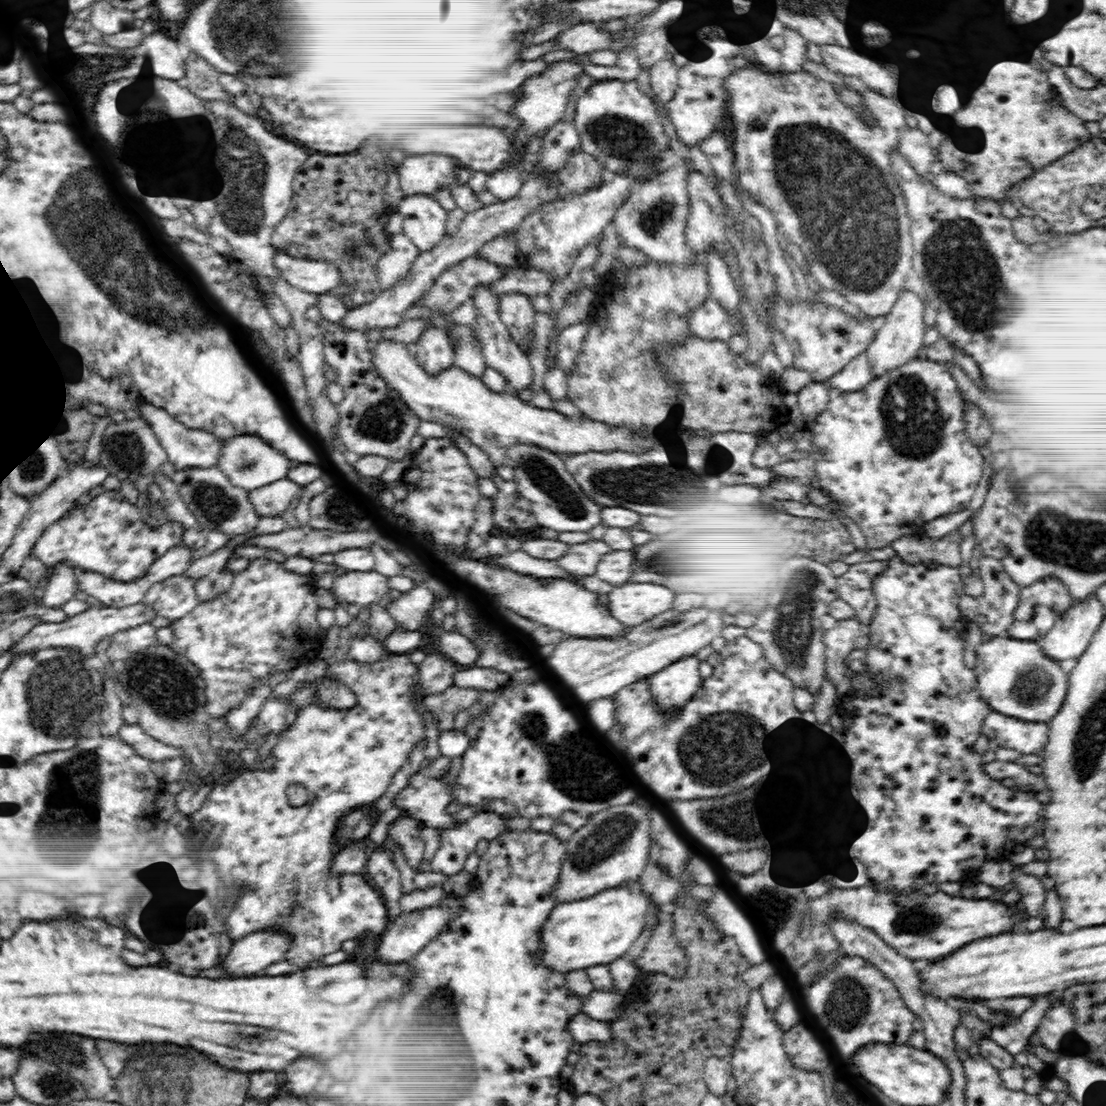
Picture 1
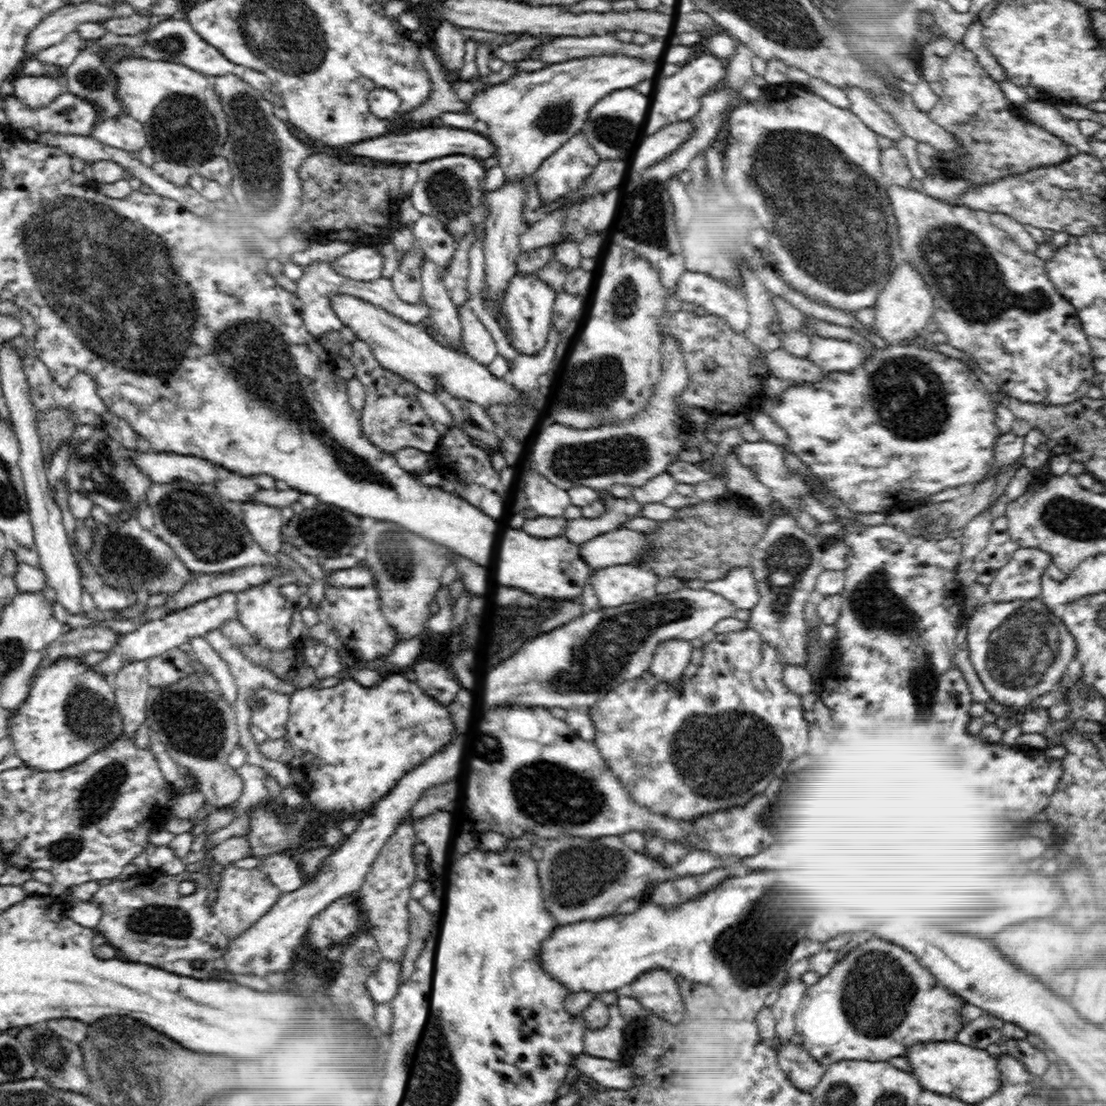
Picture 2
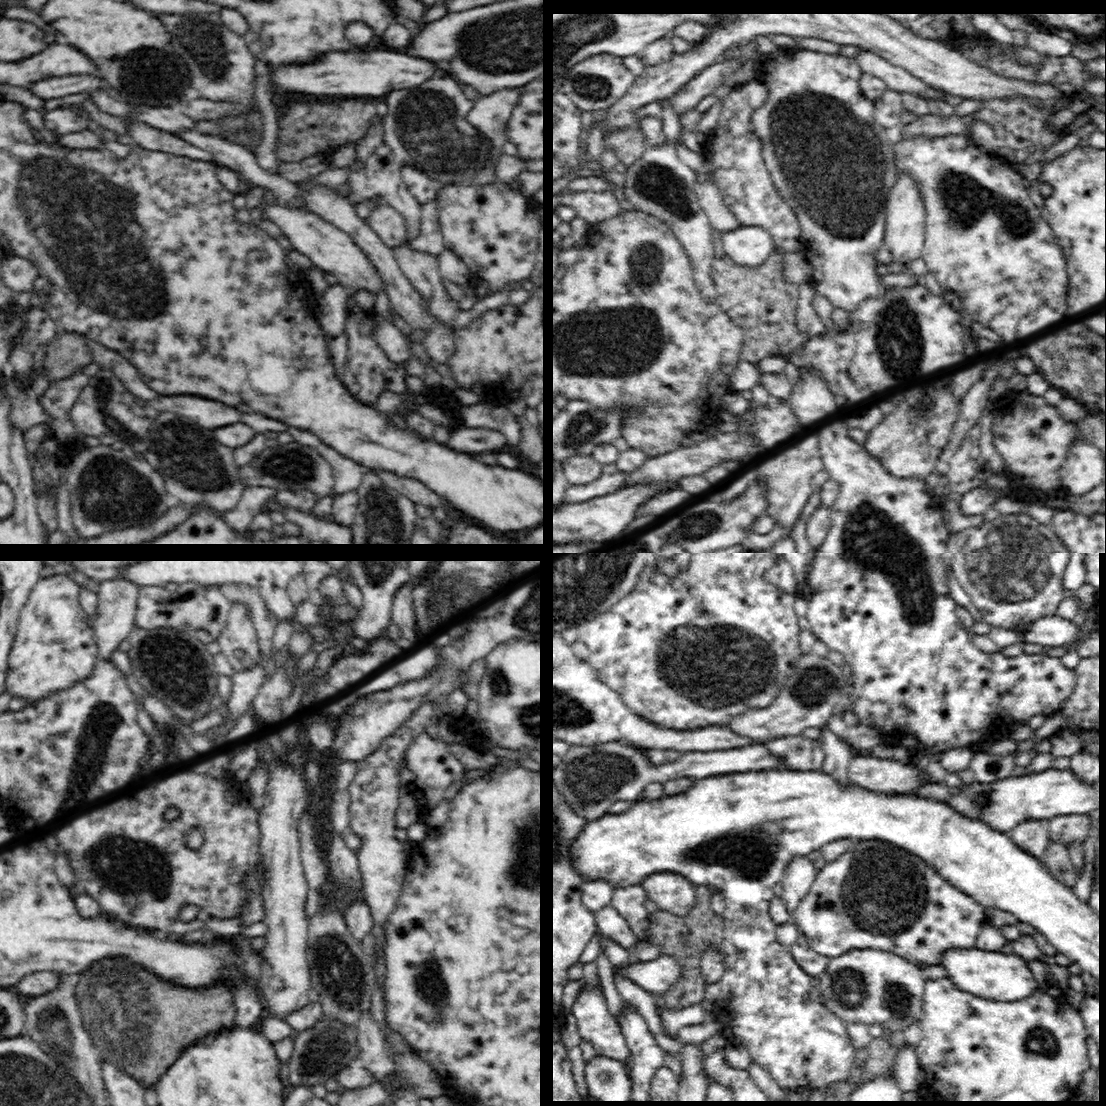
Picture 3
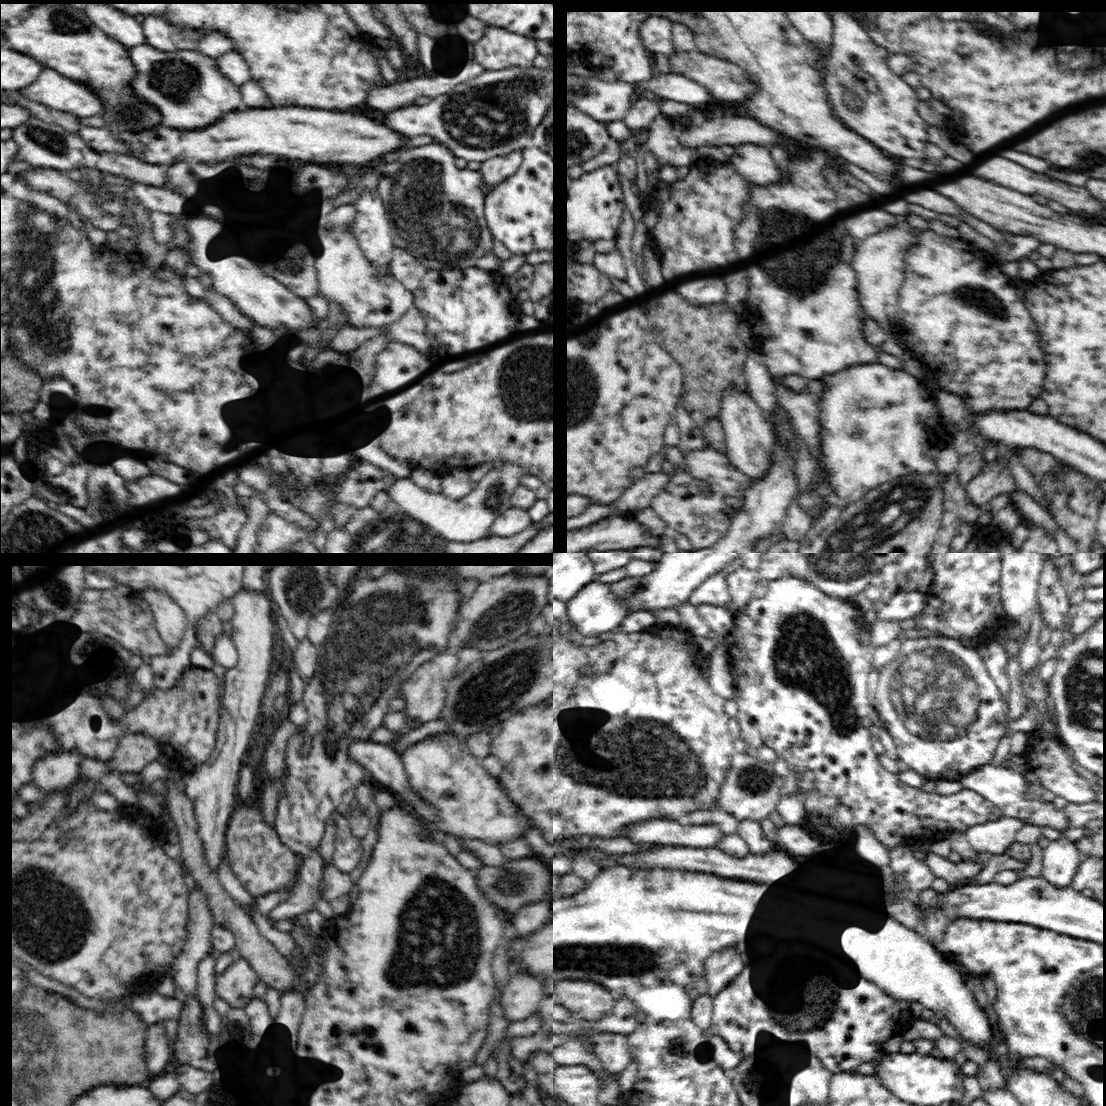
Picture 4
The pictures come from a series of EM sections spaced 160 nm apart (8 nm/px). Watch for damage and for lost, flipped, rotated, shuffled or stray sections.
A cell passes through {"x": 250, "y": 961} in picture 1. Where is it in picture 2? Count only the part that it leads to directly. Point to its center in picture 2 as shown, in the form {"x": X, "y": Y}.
{"x": 567, "y": 669}

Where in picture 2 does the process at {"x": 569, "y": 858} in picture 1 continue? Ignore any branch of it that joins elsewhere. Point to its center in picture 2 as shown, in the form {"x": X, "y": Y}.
{"x": 581, "y": 879}

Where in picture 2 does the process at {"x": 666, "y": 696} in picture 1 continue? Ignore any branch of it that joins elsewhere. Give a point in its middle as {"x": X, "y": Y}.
{"x": 668, "y": 665}

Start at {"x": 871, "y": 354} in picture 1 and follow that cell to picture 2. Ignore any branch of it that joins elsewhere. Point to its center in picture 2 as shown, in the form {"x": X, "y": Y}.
{"x": 905, "y": 306}

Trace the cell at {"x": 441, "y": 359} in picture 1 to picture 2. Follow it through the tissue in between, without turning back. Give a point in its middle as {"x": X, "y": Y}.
{"x": 445, "y": 316}

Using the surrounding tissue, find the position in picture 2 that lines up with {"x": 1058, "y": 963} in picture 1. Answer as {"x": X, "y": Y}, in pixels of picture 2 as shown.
{"x": 1084, "y": 960}

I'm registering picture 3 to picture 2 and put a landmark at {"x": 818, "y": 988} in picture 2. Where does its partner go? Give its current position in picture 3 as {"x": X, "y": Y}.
{"x": 823, "y": 890}

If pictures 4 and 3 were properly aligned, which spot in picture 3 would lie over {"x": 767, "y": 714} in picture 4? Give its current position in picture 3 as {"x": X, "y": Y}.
{"x": 840, "y": 603}

